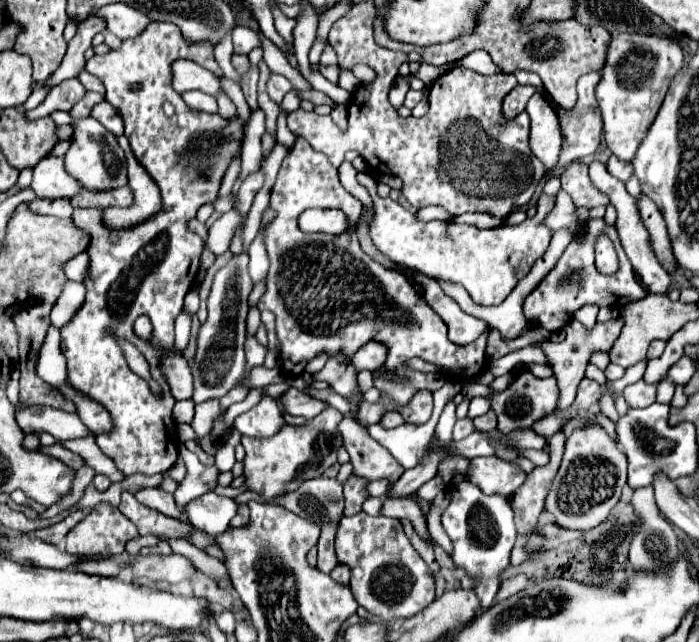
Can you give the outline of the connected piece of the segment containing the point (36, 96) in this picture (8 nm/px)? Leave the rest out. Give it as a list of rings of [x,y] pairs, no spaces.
[[[36,84],[36,88],[34,88],[34,94],[30,96],[30,100],[22,106],[26,112],[28,110],[34,110],[42,100],[44,100],[44,96],[46,96],[46,92],[48,92],[48,88],[44,86],[44,84]]]

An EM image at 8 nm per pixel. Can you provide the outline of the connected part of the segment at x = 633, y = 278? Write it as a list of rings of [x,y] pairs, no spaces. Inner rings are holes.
[[[590,218],[586,222],[586,226],[574,236],[574,240],[570,242],[570,246],[564,250],[564,254],[560,256],[558,264],[544,276],[544,280],[526,296],[524,300],[524,316],[530,324],[540,326],[548,332],[560,332],[576,314],[576,310],[580,310],[586,304],[596,304],[596,306],[608,306],[608,308],[616,308],[620,310],[622,306],[634,302],[634,300],[642,300],[646,296],[646,290],[642,288],[638,276],[632,270],[630,260],[626,258],[616,228],[614,224],[606,224],[604,218]],[[604,232],[612,238],[616,252],[618,252],[618,270],[614,274],[602,274],[596,270],[594,264],[594,238]]]

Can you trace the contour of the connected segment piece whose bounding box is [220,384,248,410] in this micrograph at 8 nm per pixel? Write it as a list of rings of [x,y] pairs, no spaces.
[[[236,384],[224,398],[220,398],[220,406],[226,410],[234,402],[242,402],[246,398],[246,394],[248,394],[248,388],[244,384]]]

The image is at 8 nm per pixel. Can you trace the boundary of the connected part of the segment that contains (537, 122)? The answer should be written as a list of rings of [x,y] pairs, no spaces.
[[[534,94],[528,100],[526,112],[530,116],[530,150],[550,172],[556,168],[560,156],[558,116],[542,94]]]

